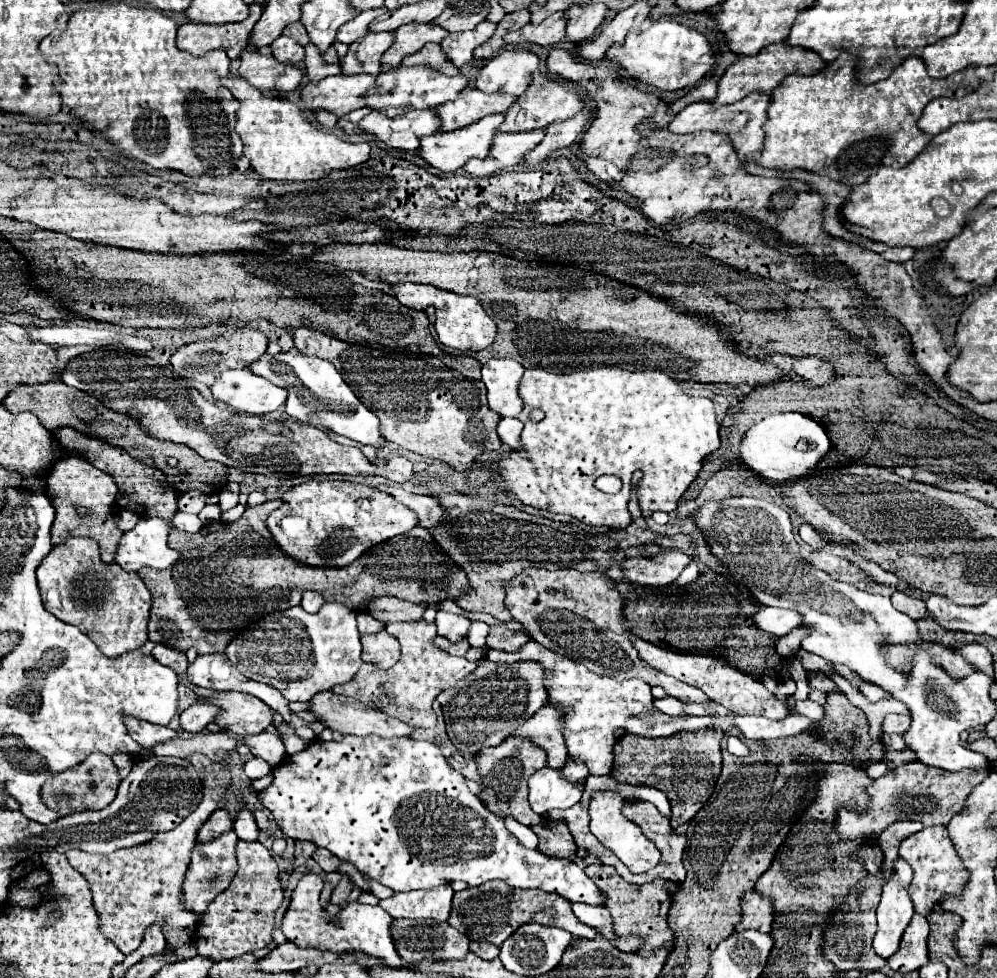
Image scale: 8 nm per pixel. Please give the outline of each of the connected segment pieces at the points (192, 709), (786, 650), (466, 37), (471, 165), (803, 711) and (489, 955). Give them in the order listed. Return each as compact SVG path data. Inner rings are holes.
M196 701L186 711L180 713L180 727L190 733L200 733L210 721L214 721L218 709L206 701Z
M806 627L793 629L787 635L780 637L776 644L776 652L783 658L795 656L806 635L808 635Z
M482 21L480 25L476 25L476 29L466 31L466 33L452 33L448 35L440 47L444 51L444 55L448 57L448 61L452 61L456 67L466 65L472 59L472 53L478 45L486 43L492 35L494 35L496 23L490 21Z
M536 129L528 133L498 133L492 141L490 157L470 159L462 169L474 177L494 175L506 167L518 165L522 157L538 145L542 137L544 137L544 129Z
M806 699L806 701L796 701L796 703L794 703L794 709L796 709L798 715L804 715L804 717L808 717L808 719L812 719L812 721L818 721L820 715L822 715L822 711L824 711L822 705L818 705L818 703L810 701L810 699Z
M470 943L470 951L480 951L480 957L486 961L498 957L498 953L500 953L500 949L490 943Z

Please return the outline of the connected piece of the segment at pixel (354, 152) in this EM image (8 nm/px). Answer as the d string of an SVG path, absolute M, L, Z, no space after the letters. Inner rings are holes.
M224 77L222 85L230 89L236 101L240 101L240 111L238 111L238 123L236 123L236 133L242 139L244 145L244 157L250 161L250 167L262 177L262 179L272 179L272 181L318 181L326 177L334 169L350 169L356 167L370 157L370 145L368 143L346 143L338 139L330 131L320 131L312 127L312 123L306 121L306 113L298 109L298 105L288 103L286 99L272 99L264 97L258 89L248 85L246 79L242 77Z

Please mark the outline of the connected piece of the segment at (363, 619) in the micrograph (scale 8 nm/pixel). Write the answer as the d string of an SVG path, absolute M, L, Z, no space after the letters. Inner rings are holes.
M358 611L358 629L360 629L360 633L378 633L384 629L384 623L374 619L366 611Z

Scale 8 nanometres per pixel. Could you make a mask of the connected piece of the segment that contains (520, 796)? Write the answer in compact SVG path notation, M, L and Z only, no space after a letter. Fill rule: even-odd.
M504 739L498 747L482 749L474 757L476 757L478 773L482 777L480 783L482 791L478 793L478 799L488 807L488 811L492 811L502 819L514 817L522 825L536 825L542 821L542 817L536 815L528 805L528 777L546 765L546 755L542 753L542 749L534 749L530 741Z

